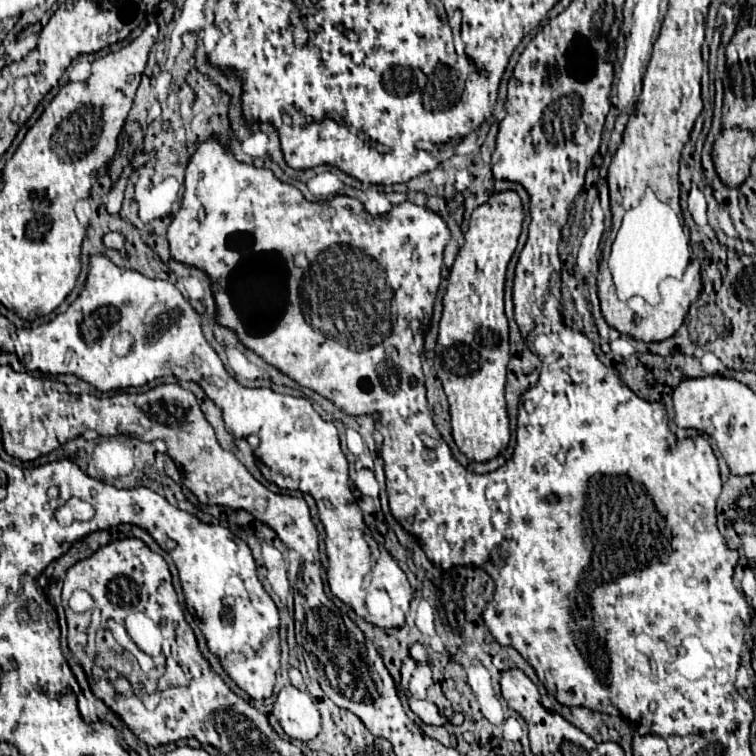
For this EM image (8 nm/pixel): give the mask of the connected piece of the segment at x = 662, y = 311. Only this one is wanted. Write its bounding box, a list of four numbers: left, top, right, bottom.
[598,257,702,341]

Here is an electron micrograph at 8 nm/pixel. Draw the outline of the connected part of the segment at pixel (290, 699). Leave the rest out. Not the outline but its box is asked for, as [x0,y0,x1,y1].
[274,685,320,741]

